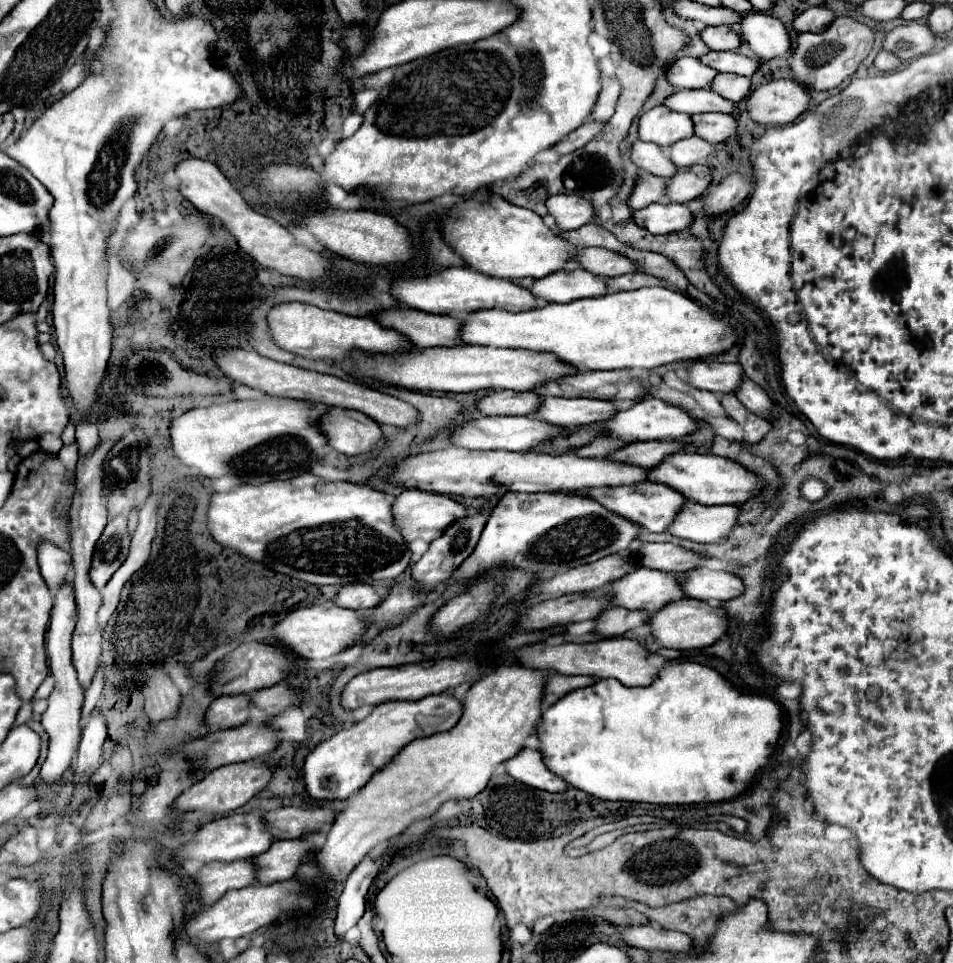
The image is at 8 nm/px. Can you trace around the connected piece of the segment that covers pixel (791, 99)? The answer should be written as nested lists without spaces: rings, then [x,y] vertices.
[[[778,79],[752,91],[748,113],[756,123],[786,125],[796,121],[810,103],[810,93],[798,81]]]

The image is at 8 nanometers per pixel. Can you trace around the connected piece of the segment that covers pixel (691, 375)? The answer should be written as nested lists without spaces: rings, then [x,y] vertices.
[[[692,361],[688,367],[688,383],[696,389],[706,389],[718,395],[736,393],[744,381],[744,369],[740,363],[716,363],[716,361]]]

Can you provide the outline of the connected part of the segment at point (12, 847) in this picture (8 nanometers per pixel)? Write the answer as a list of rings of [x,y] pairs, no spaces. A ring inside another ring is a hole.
[[[24,827],[18,829],[8,841],[6,841],[6,851],[16,855],[18,865],[32,865],[40,859],[40,851],[36,847],[36,829],[34,827]]]

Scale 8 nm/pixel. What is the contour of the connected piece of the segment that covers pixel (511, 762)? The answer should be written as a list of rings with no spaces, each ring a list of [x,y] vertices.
[[[522,749],[516,757],[508,759],[504,765],[508,775],[534,789],[550,793],[564,793],[568,789],[568,783],[564,779],[560,779],[556,773],[544,767],[544,755],[536,749]]]

